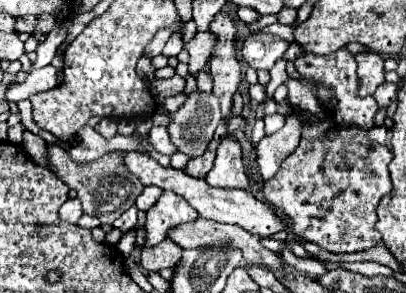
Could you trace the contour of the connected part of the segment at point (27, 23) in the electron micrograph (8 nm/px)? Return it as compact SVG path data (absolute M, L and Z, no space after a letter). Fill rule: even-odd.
M22 16L16 18L16 32L34 32L36 28L36 16Z

